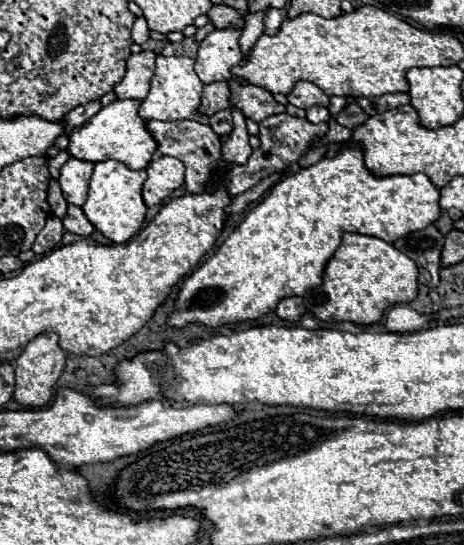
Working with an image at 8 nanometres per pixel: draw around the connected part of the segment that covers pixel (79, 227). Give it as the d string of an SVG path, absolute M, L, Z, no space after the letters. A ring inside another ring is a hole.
M69 206L67 208L67 214L63 216L63 228L71 234L79 234L79 236L91 236L95 232L93 224L85 218L83 210L77 208L77 206Z

